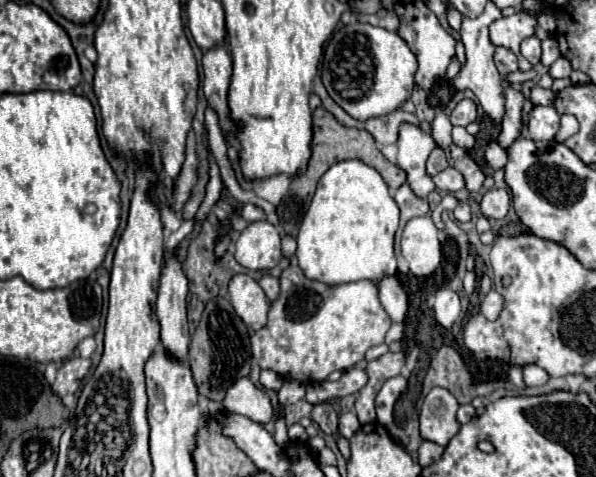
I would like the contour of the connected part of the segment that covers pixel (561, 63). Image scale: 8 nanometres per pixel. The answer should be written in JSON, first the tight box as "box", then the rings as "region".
{"box":[549,57,571,79],"region":[[[559,57],[551,67],[549,67],[549,75],[553,77],[553,79],[557,79],[557,77],[569,77],[571,75],[571,65],[569,65],[569,61],[565,59],[565,57]]]}

